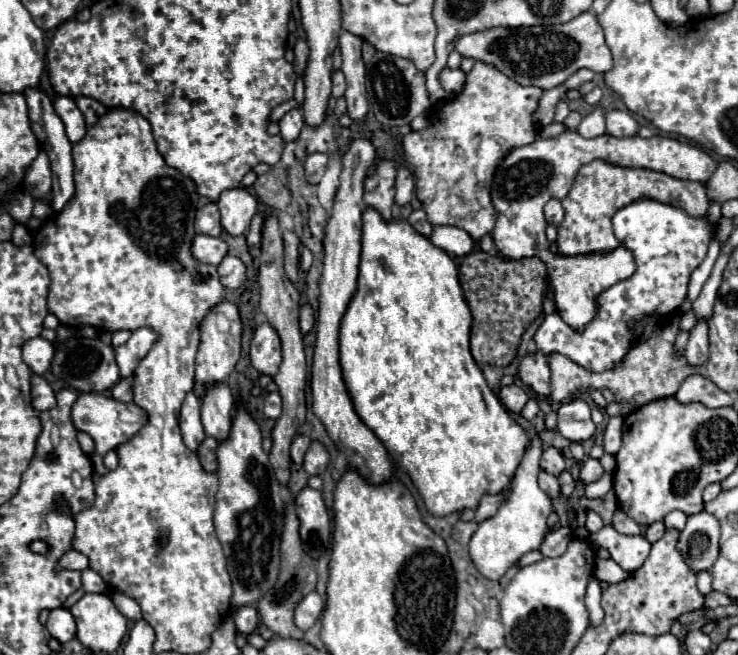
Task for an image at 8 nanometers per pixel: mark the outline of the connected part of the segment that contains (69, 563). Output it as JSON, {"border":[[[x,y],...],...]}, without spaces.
{"border":[[[72,549],[57,564],[57,568],[61,568],[61,566],[71,568],[71,570],[85,570],[85,568],[89,568],[89,560],[82,553]]]}

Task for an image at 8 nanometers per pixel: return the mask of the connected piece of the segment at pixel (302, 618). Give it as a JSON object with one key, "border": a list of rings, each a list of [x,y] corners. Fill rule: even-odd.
{"border":[[[317,592],[307,594],[295,608],[295,626],[299,626],[299,630],[309,630],[319,618],[321,610],[323,610],[323,598]]]}

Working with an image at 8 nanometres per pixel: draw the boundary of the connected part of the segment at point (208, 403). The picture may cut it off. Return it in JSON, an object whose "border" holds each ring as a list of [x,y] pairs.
{"border":[[[227,384],[215,386],[215,390],[207,390],[203,398],[199,398],[201,404],[201,422],[207,436],[213,436],[215,440],[225,440],[231,426],[231,410],[233,410],[233,394]]]}

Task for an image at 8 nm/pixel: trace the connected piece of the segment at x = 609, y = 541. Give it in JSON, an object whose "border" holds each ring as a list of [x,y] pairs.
{"border":[[[603,526],[599,532],[589,534],[589,540],[611,552],[611,558],[627,572],[635,572],[649,556],[651,544],[645,536],[625,536],[613,526]]]}

